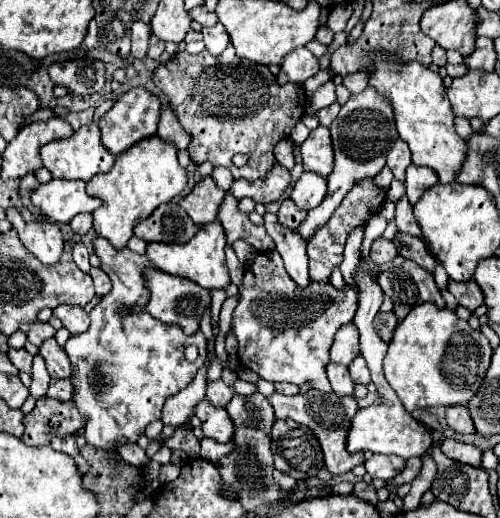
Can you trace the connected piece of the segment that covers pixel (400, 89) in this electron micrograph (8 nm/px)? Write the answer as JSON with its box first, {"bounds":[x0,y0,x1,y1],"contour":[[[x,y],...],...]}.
{"bounds":[367,51,467,183],"contour":[[[377,51],[369,55],[367,61],[367,85],[393,107],[399,137],[409,145],[413,163],[435,169],[441,183],[453,183],[453,175],[461,169],[467,147],[455,133],[451,105],[439,73],[433,73],[429,67],[417,61],[401,61],[401,57],[387,51]]]}

